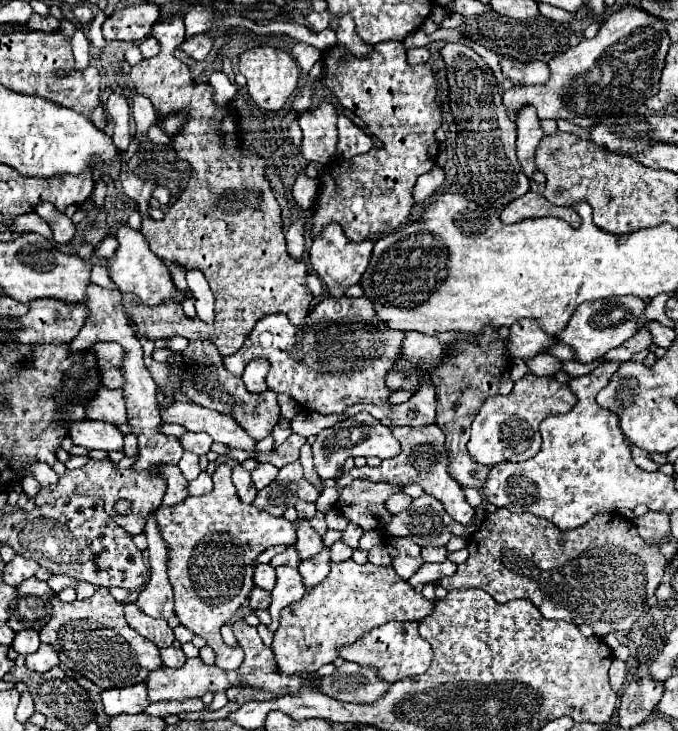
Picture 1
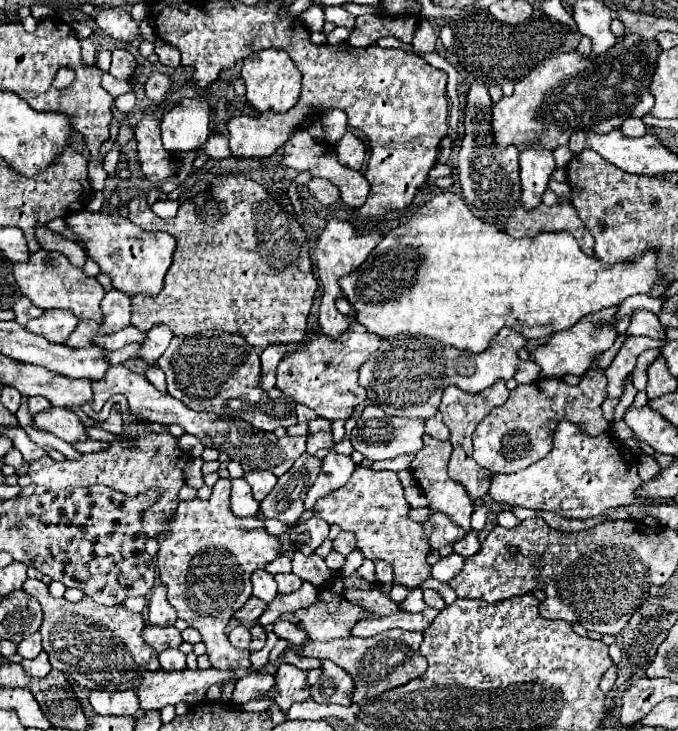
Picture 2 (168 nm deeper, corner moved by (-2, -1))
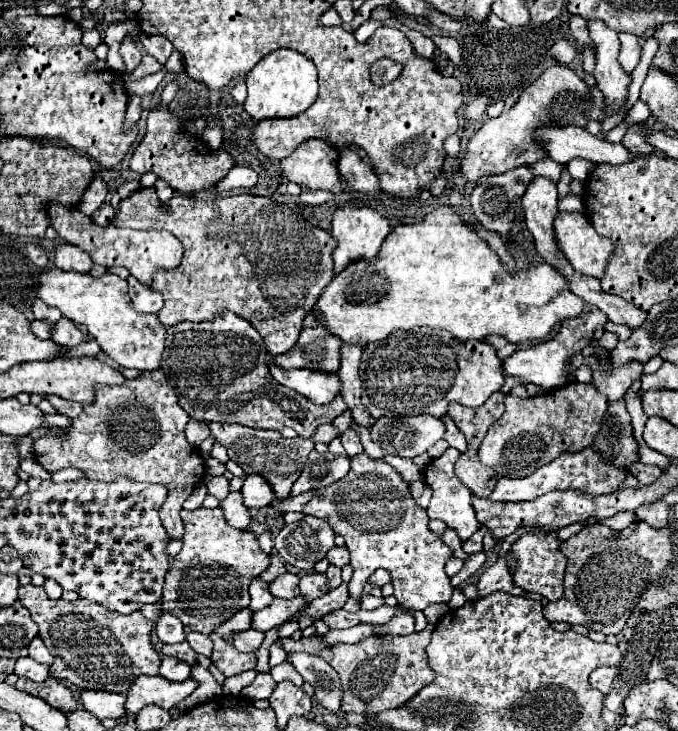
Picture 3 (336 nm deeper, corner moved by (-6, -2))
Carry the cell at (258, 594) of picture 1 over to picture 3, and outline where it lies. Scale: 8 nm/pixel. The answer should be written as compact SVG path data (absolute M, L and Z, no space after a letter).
M245 608L245 610L239 610L237 614L233 614L229 620L225 620L219 628L215 628L215 634L219 634L221 638L227 638L235 632L243 632L249 628L251 628L251 610Z

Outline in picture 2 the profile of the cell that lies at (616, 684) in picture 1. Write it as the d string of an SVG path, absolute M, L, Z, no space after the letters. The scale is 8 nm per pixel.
M613 665L605 675L603 675L603 679L601 679L601 683L599 683L599 687L601 687L601 691L605 691L605 693L609 693L611 689L613 689L613 685L615 685L615 679L617 679L617 667Z

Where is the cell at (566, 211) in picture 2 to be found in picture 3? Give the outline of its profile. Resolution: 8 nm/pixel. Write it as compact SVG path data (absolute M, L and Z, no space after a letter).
M559 212L555 236L561 252L577 272L603 278L605 266L613 256L613 242L595 232L585 212Z

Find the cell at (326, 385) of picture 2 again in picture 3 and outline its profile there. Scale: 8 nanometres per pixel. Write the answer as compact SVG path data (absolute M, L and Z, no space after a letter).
M269 362L269 372L279 384L303 394L319 406L331 402L339 394L337 374L323 374L313 370L285 370L275 366L273 362Z

